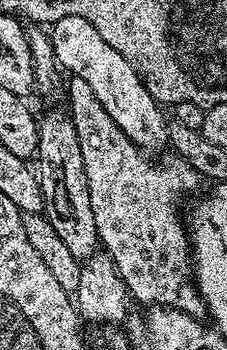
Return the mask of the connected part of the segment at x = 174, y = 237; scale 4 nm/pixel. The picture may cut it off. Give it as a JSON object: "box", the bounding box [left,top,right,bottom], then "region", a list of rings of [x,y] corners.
{"box":[67,76,207,318],"region":[[[77,76],[70,78],[67,85],[67,105],[73,127],[77,127],[77,143],[81,143],[81,159],[85,159],[85,178],[88,180],[90,206],[96,231],[99,233],[98,244],[106,251],[116,265],[119,277],[127,285],[127,291],[136,301],[146,307],[163,306],[177,311],[187,312],[189,316],[202,318],[207,313],[207,305],[199,294],[193,280],[193,254],[191,239],[185,217],[179,214],[179,204],[183,201],[183,192],[191,189],[197,182],[197,175],[185,162],[170,159],[164,165],[150,161],[146,152],[140,151],[113,123],[113,115],[101,107],[101,99],[93,95],[93,87],[85,79]]]}

